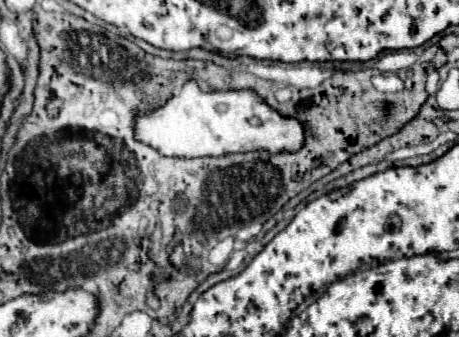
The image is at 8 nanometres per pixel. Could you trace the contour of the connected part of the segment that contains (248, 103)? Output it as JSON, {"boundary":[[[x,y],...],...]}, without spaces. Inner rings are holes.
{"boundary":[[[196,80],[182,86],[182,92],[166,102],[152,114],[138,116],[136,136],[140,142],[154,146],[164,156],[176,158],[200,158],[222,156],[230,152],[296,152],[304,144],[302,124],[294,118],[282,118],[266,102],[262,102],[250,90],[226,90],[210,92],[202,90]]]}

